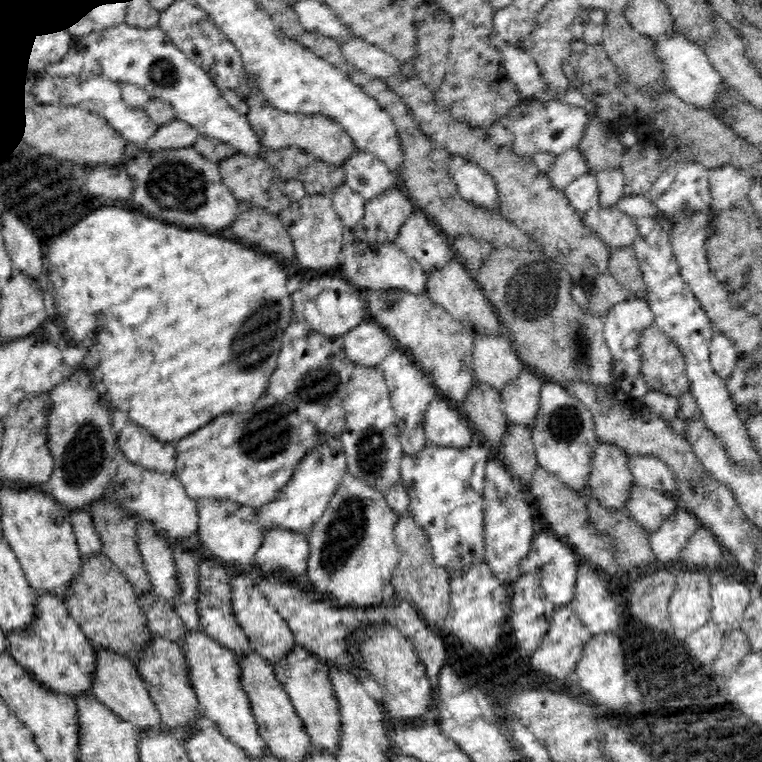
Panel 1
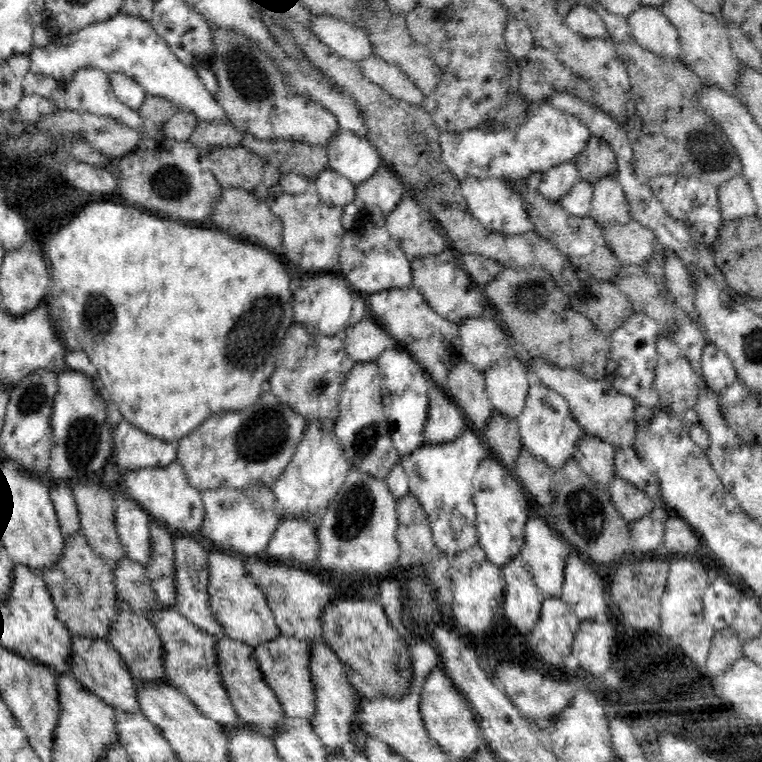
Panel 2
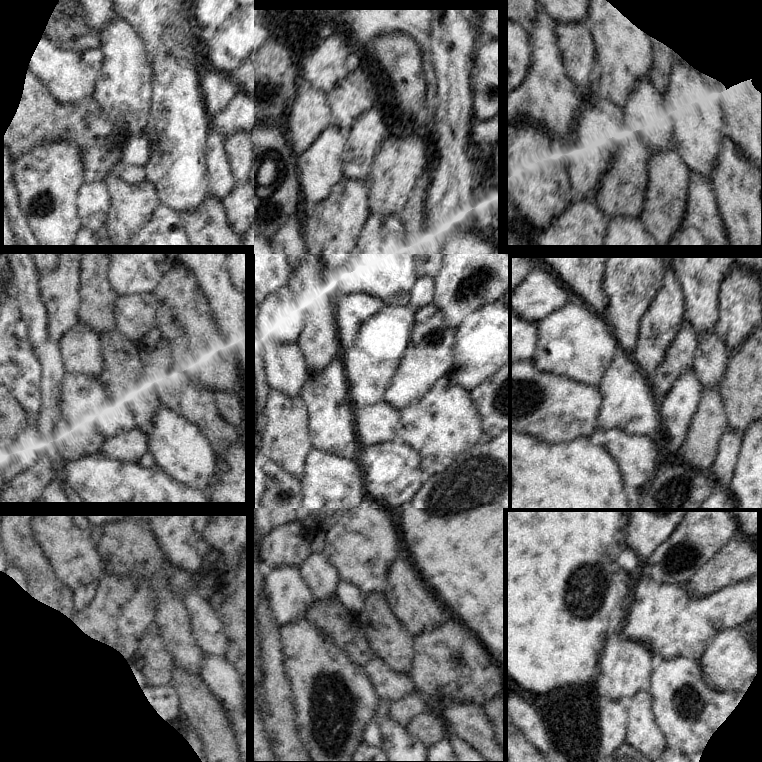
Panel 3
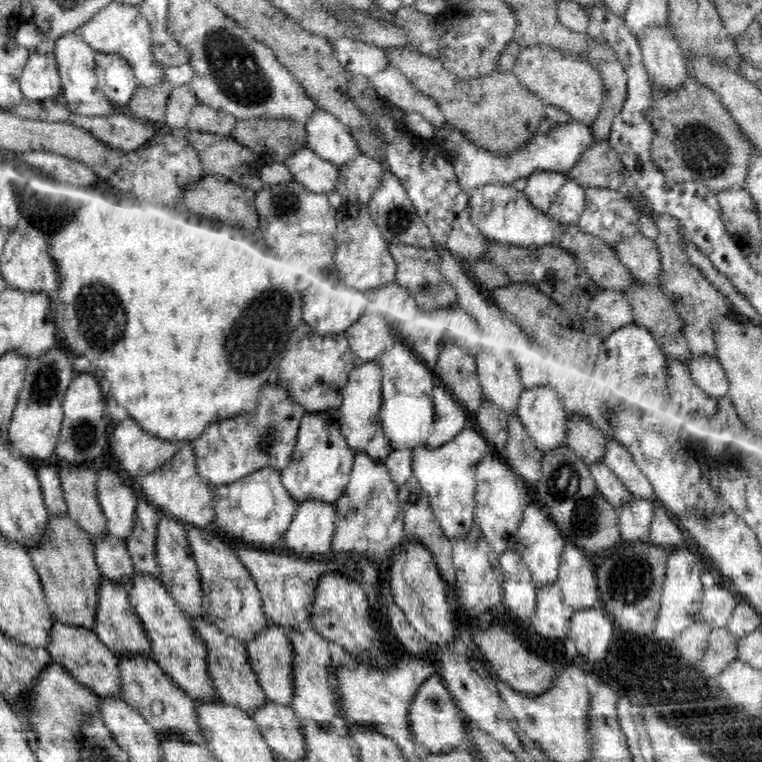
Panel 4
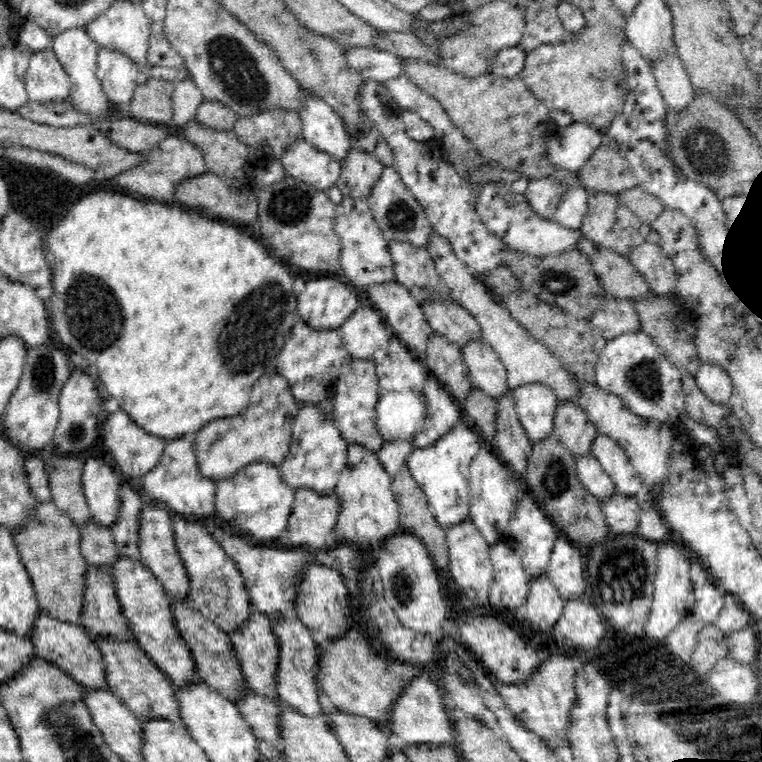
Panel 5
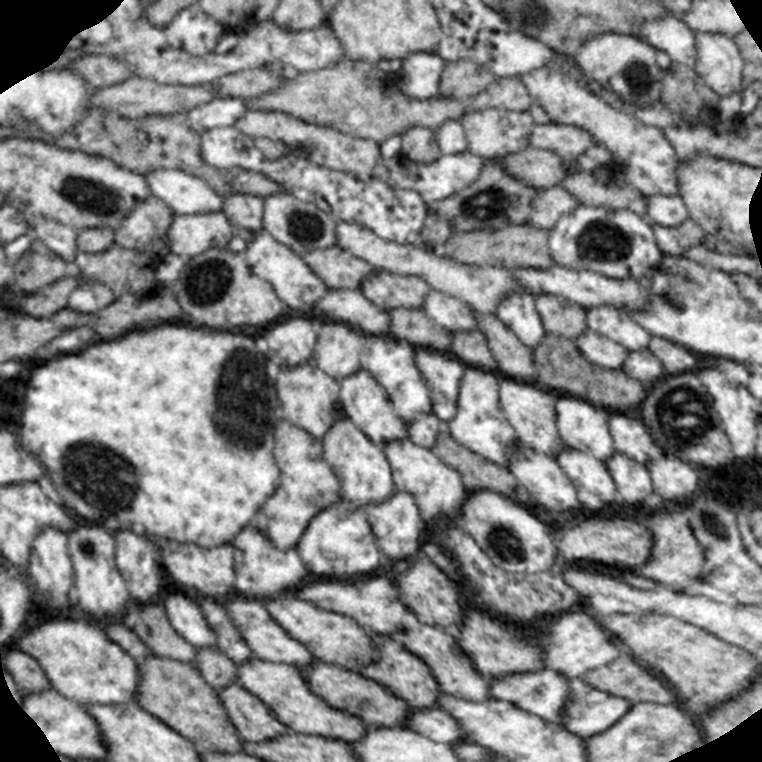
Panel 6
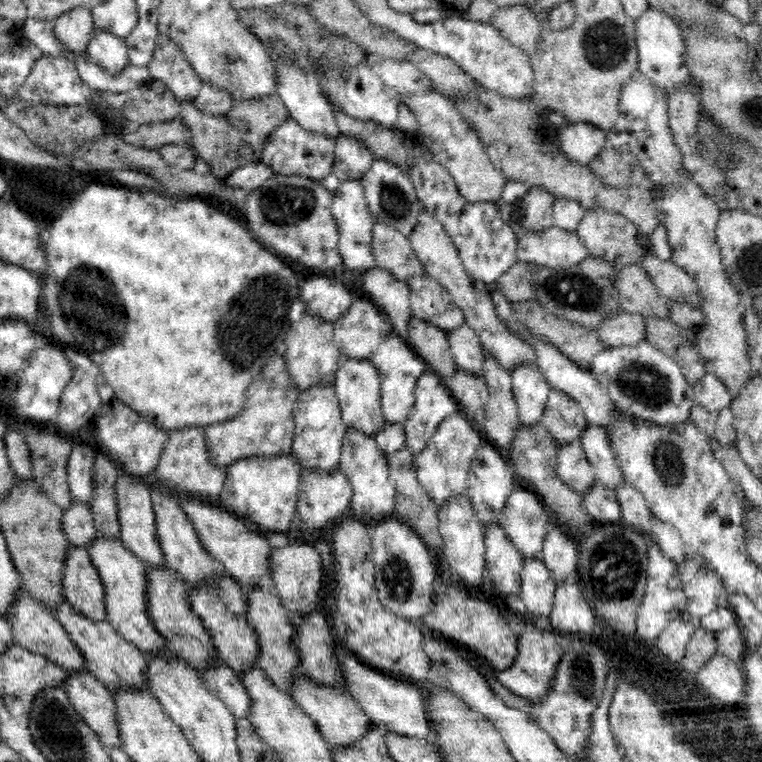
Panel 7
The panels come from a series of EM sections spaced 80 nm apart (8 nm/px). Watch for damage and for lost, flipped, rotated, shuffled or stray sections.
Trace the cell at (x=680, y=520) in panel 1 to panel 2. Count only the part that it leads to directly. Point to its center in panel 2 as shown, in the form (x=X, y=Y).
(x=647, y=532)

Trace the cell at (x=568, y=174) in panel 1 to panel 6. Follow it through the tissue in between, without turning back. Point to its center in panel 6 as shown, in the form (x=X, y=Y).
(x=420, y=145)

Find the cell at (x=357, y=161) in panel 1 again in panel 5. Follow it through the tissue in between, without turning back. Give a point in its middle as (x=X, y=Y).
(x=320, y=124)

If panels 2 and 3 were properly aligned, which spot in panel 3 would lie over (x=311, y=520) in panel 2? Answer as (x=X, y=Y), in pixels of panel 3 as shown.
(x=522, y=302)

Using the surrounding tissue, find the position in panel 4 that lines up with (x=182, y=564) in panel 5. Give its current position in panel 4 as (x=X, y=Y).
(x=187, y=566)

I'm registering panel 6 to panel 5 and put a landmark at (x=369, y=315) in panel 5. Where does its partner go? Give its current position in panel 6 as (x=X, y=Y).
(x=336, y=332)

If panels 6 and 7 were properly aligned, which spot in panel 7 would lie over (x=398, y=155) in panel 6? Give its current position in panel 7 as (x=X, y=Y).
(x=516, y=199)

